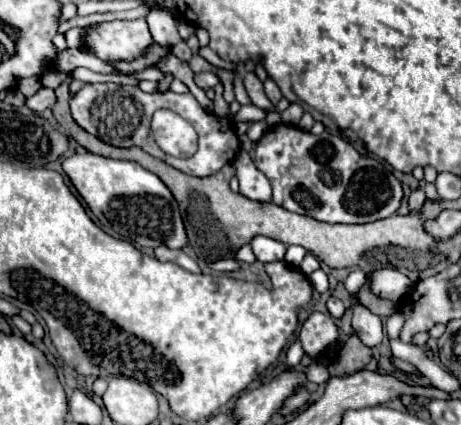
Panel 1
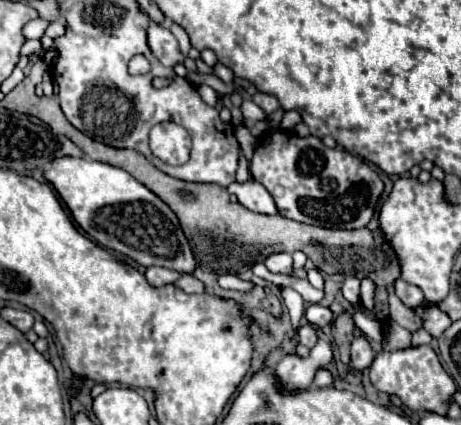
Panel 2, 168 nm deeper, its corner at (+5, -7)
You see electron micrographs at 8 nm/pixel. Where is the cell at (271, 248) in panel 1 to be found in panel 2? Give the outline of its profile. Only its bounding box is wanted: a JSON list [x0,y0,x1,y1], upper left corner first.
[264,253,292,275]

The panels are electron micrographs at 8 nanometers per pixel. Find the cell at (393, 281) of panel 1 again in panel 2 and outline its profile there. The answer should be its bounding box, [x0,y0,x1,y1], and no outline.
[396,279,424,309]

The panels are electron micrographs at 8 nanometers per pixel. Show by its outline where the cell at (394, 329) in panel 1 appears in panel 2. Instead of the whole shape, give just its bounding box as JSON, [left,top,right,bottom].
[388,283,416,331]

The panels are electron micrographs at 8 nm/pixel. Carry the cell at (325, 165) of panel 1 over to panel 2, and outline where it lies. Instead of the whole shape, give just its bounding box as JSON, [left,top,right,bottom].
[250,131,384,229]

